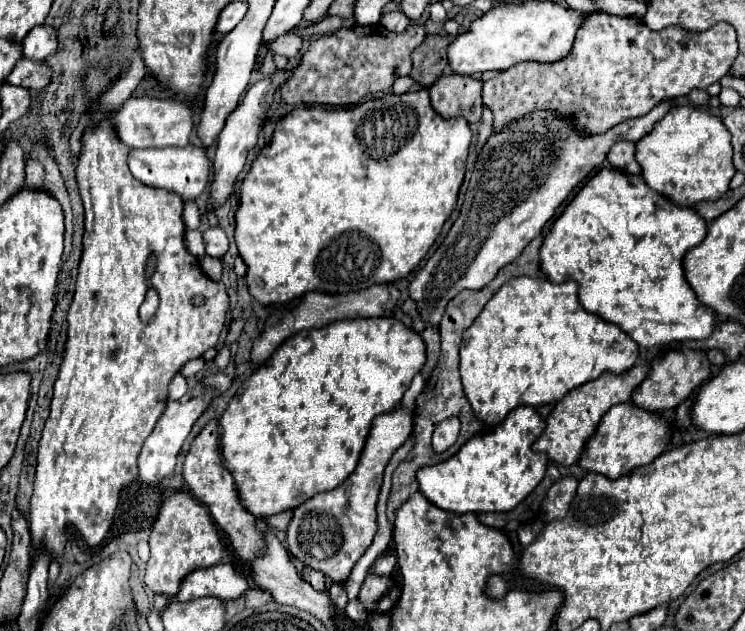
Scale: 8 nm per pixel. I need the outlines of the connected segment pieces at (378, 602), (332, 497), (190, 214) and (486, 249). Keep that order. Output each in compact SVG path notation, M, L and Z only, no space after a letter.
M367 576L361 586L359 600L365 604L369 612L389 612L401 596L399 584L395 578L381 578L381 576Z
M403 406L379 416L371 424L367 444L363 448L361 460L355 472L335 490L317 494L315 498L303 502L293 512L293 520L287 528L287 542L291 554L303 564L323 572L333 582L343 584L357 560L371 546L377 532L377 496L383 484L383 470L389 464L393 452L403 446L411 434L411 414Z
M194 201L185 202L183 220L187 230L199 228L199 208L197 208L197 204Z
M663 102L659 108L653 108L651 114L619 124L599 136L575 136L571 124L563 124L563 120L543 120L543 116L531 116L531 120L515 124L511 132L493 132L475 162L461 216L409 284L409 296L417 304L419 318L431 326L439 326L449 300L465 288L481 290L487 286L501 268L511 264L519 252L541 234L545 222L553 218L569 192L587 178L591 170L605 162L615 142L641 140L669 108L671 104Z

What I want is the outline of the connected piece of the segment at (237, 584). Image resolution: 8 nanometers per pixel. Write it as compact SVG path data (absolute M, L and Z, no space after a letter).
M217 564L211 568L201 568L191 572L179 590L177 600L187 602L201 596L215 596L223 602L243 596L247 590L247 580L235 574L231 564Z

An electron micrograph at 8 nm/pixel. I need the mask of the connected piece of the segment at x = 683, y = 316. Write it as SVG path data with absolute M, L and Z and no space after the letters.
M601 168L593 178L587 180L587 184L575 194L575 198L565 206L565 210L561 212L561 216L553 222L551 230L545 234L543 244L539 248L539 260L541 260L541 270L547 276L547 280L551 280L555 284L561 284L561 282L567 282L571 278L571 280L575 280L579 284L579 302L581 302L583 308L587 308L587 312L599 316L601 320L605 320L609 324L619 326L641 348L659 348L659 346L671 344L671 342L709 338L709 334L715 328L715 314L697 300L695 292L691 290L691 286L687 284L685 274L683 274L683 256L685 256L685 252L689 248L701 244L701 240L705 238L705 234L707 234L707 222L703 218L699 218L699 214L693 208L681 208L681 206L675 206L673 202L667 202L667 198L661 196L661 194L657 194L657 192L653 192L643 182L641 176L631 176L631 174L619 172L615 168Z

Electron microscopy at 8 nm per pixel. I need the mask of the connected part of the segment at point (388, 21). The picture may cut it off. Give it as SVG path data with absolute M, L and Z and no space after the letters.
M389 12L389 14L383 14L381 18L381 24L391 32L403 32L403 28L407 28L409 22L411 20L403 16L403 12Z

